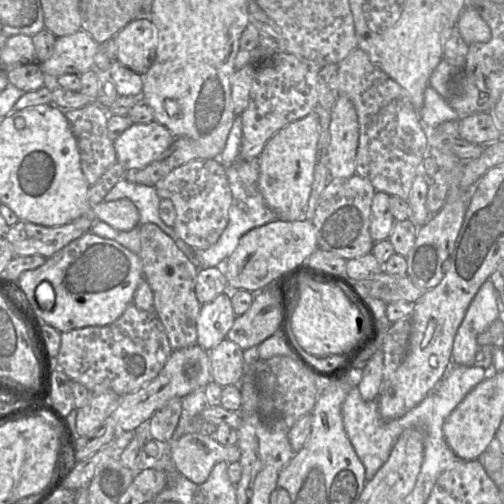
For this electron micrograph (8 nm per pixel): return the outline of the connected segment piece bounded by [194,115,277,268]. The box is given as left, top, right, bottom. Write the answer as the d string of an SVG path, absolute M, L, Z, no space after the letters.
M238 115L228 135L225 147L219 160L225 166L226 175L232 192L232 204L229 208L229 220L219 239L205 250L195 250L194 262L198 268L222 268L227 258L238 246L241 237L253 228L262 226L277 219L276 214L266 205L258 189L259 169L257 159L253 161L239 161L242 140L242 119Z

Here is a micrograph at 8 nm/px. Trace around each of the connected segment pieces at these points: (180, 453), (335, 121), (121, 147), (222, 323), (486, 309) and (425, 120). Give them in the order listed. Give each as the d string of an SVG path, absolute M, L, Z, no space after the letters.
M197 432L187 433L177 441L172 441L168 445L162 446L169 446L169 454L174 467L188 480L197 485L203 484L208 479L215 464L219 462L239 462L241 457L241 452L237 445L224 446L218 443L214 436Z
M339 95L331 110L329 133L330 177L349 178L355 175L359 122L354 104L344 95Z
M156 121L132 124L114 140L117 162L126 172L141 170L156 160L175 137Z
M231 291L216 296L201 306L197 318L197 344L209 351L226 338L236 315L231 303Z
M487 279L470 303L453 341L452 362L455 365L474 365L475 354L482 347L477 343L477 336L499 318L494 290L493 282Z
M429 86L424 91L424 103L418 114L422 124L429 130L436 129L446 121L459 121L462 117L436 90Z

